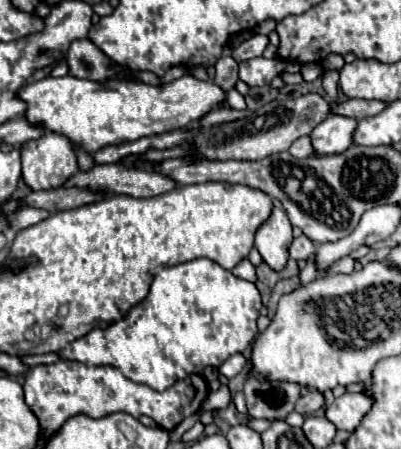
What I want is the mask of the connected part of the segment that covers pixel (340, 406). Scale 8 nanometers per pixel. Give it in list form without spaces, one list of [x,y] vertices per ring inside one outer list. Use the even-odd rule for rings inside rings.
[[[345,393],[345,395],[337,397],[331,407],[325,409],[325,417],[337,429],[345,429],[351,433],[361,423],[363,415],[367,415],[367,411],[371,409],[371,403],[375,403],[375,399],[371,399],[371,395]]]

